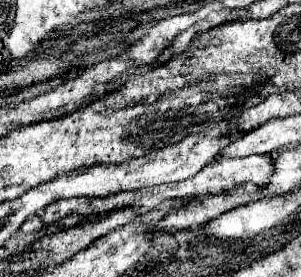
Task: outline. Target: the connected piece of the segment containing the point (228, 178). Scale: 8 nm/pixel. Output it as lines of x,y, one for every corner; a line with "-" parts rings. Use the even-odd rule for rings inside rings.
252,155
252,157
218,157
212,163
208,163
204,169
200,169
200,173
196,173
196,177
190,177
188,181
180,181
180,183
168,183
168,185
156,185
152,189
154,193
154,207
166,199
190,199
190,197
200,197
200,195
218,195
224,193
228,189
246,185
246,183
254,183
254,185
266,185
268,179
272,175
272,163
270,157
266,155

